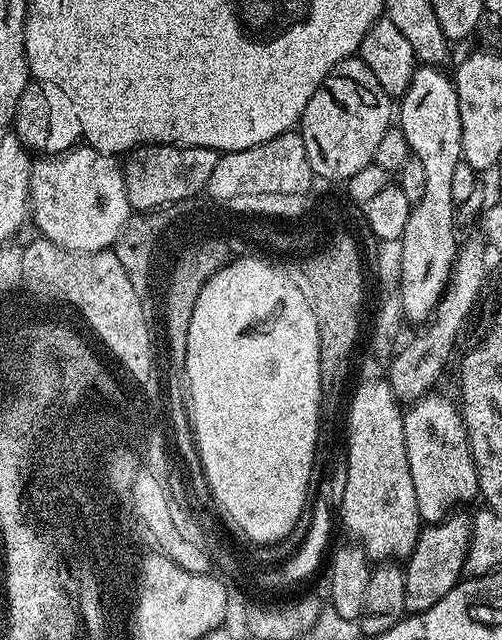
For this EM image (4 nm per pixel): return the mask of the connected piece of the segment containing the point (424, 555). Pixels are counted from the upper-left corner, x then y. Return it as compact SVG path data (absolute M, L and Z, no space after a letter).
M454 513L442 522L423 526L418 535L416 549L412 549L410 558L405 560L404 570L404 605L412 615L424 613L424 609L432 609L444 593L451 591L463 578L465 557L469 549L471 516Z

